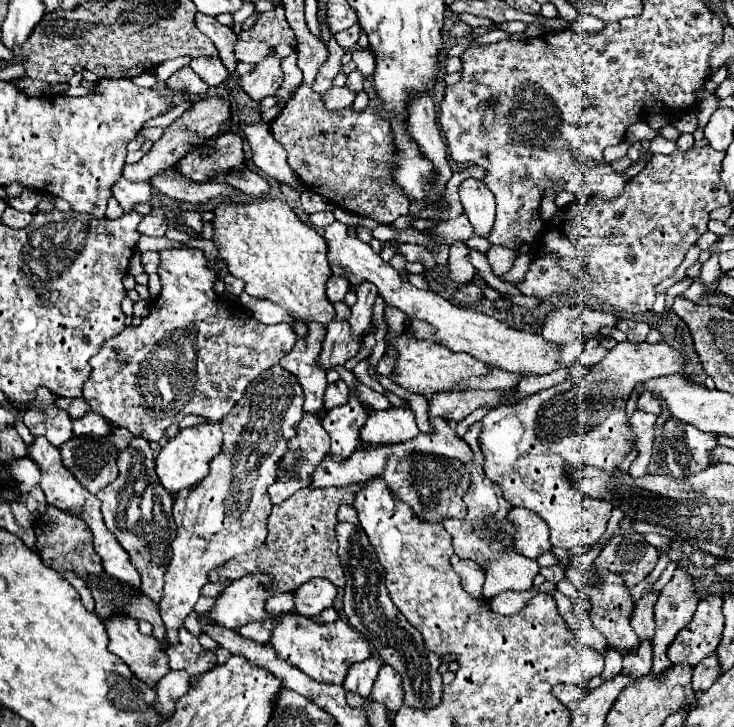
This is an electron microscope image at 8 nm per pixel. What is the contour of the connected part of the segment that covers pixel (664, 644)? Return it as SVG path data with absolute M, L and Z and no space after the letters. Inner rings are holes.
M678 568L678 570L674 572L672 580L664 586L662 594L658 596L658 600L656 600L656 604L654 604L656 636L654 636L654 640L652 640L652 648L654 648L654 662L652 662L652 670L650 670L652 676L658 678L658 676L664 674L668 668L672 668L672 662L668 660L666 650L668 650L668 646L674 642L676 634L692 620L692 614L694 614L696 606L698 606L698 596L694 594L694 580L692 580L692 576L690 576L686 570L680 570L680 568Z

